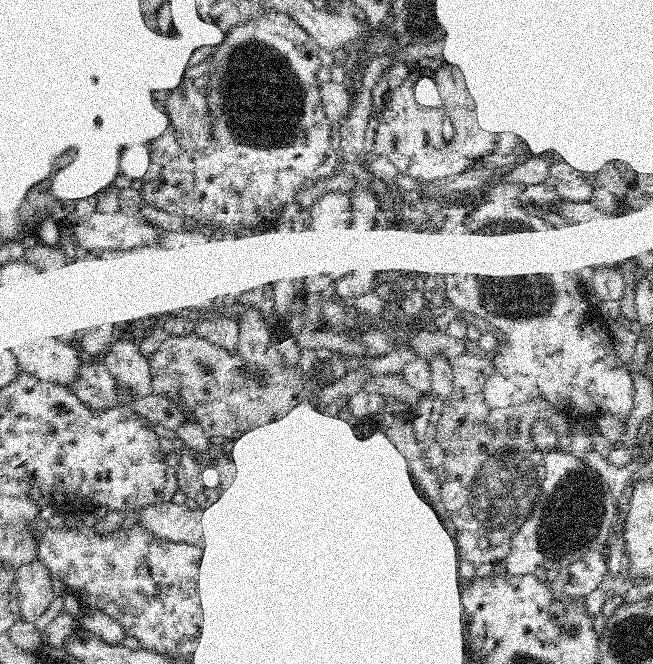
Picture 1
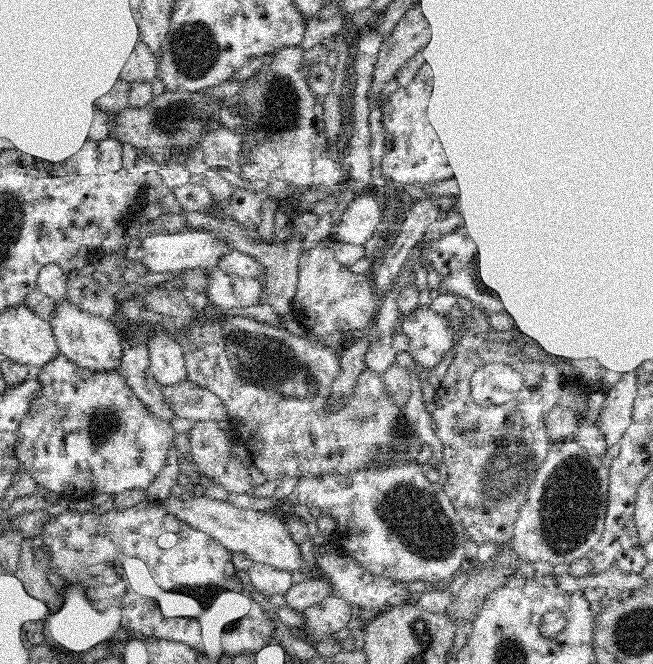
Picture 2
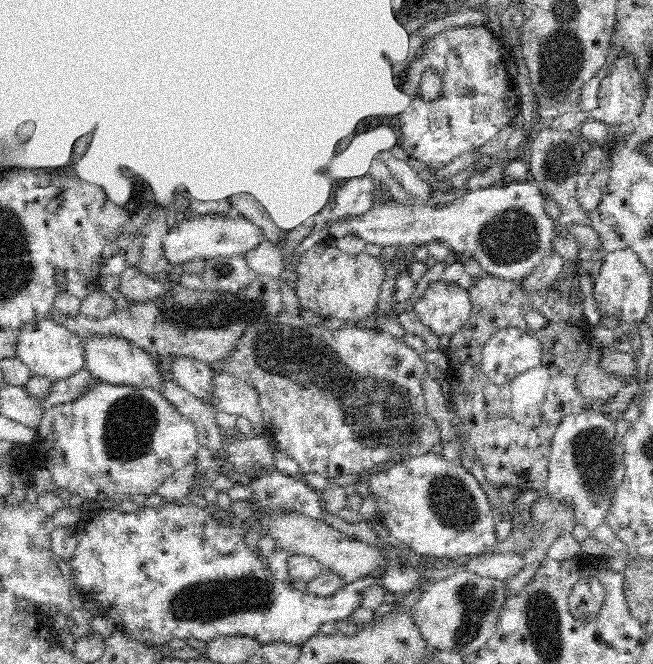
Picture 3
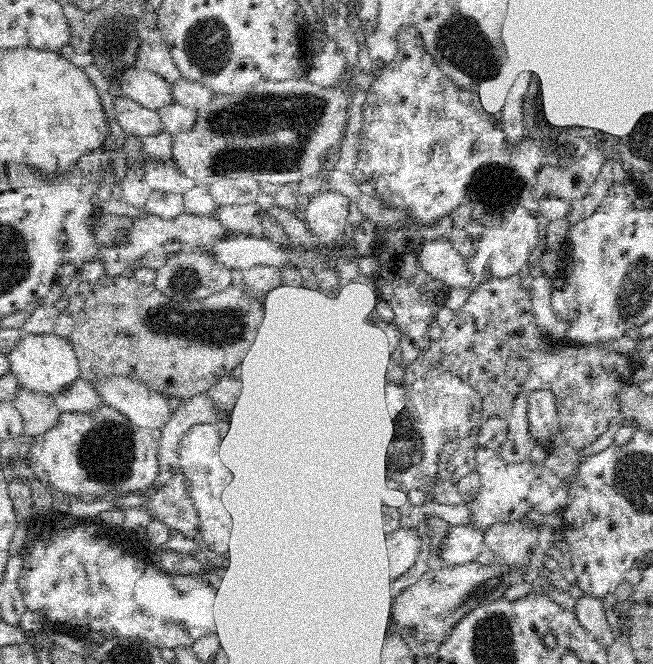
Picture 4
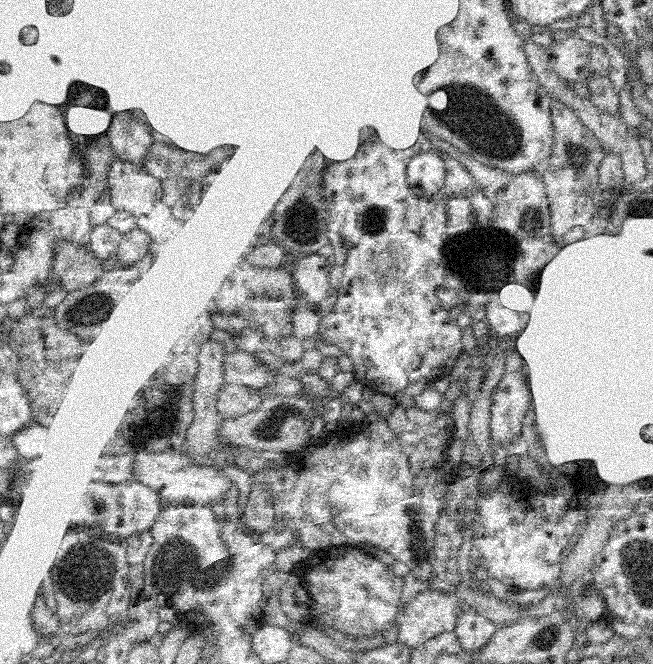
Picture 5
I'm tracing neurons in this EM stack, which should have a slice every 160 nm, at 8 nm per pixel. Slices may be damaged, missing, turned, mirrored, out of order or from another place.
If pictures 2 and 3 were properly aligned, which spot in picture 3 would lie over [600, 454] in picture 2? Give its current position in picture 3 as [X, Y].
[620, 416]

